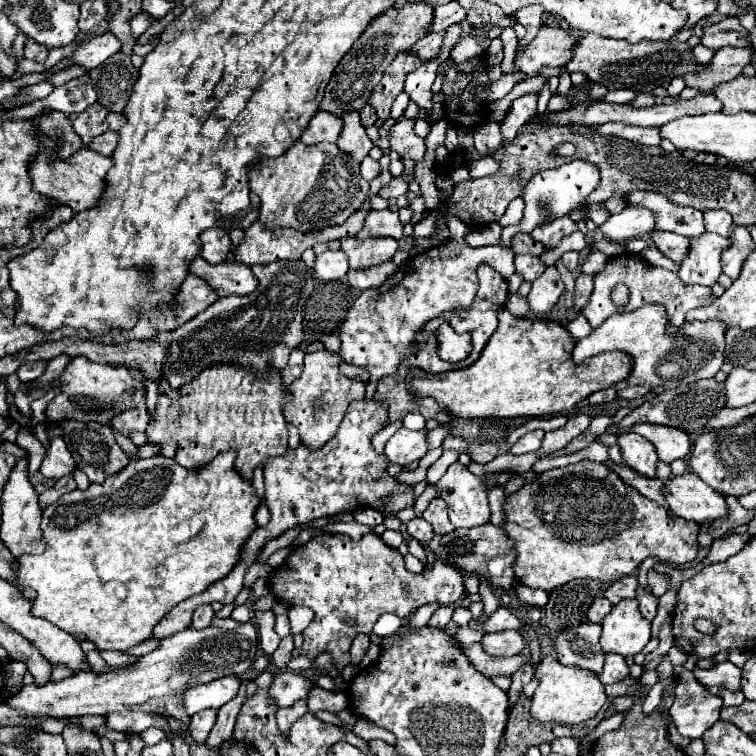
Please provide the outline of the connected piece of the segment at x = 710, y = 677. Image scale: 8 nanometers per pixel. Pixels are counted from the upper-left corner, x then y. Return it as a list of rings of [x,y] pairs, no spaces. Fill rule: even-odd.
[[[722,662],[716,664],[710,670],[700,670],[694,668],[694,676],[704,684],[704,686],[724,686],[730,688],[732,692],[740,692],[742,690],[742,668],[734,666],[732,662]]]

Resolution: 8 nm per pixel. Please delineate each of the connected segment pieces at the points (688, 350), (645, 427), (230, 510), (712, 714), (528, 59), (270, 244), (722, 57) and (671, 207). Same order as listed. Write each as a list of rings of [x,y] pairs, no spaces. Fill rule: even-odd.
[[[646,304],[634,312],[616,312],[600,328],[592,330],[590,336],[576,340],[572,360],[580,364],[588,356],[620,350],[632,358],[632,370],[624,386],[642,384],[656,388],[666,384],[666,388],[674,388],[700,378],[712,378],[724,364],[724,324],[720,320],[692,322],[684,324],[682,330],[686,330],[686,336],[672,338],[666,334],[666,310],[660,304]]]
[[[638,424],[634,426],[634,432],[642,434],[646,440],[650,440],[656,446],[658,458],[666,464],[672,464],[674,460],[684,460],[690,454],[690,438],[686,432],[668,428],[668,426],[656,426],[656,424]]]
[[[224,452],[220,456],[214,458],[214,462],[210,462],[208,466],[200,468],[200,470],[186,470],[182,468],[174,458],[166,458],[166,456],[152,456],[146,460],[132,460],[120,474],[108,476],[108,480],[104,480],[102,484],[90,484],[90,488],[86,492],[82,490],[74,490],[68,492],[64,496],[60,496],[54,504],[50,504],[48,508],[44,508],[42,512],[42,534],[44,534],[44,542],[46,542],[46,550],[40,556],[32,556],[32,554],[24,554],[20,558],[16,558],[16,576],[18,576],[18,586],[22,588],[32,588],[36,590],[36,598],[30,600],[32,602],[32,614],[38,618],[46,618],[50,620],[54,626],[62,628],[64,632],[72,634],[72,636],[86,636],[86,640],[96,644],[98,652],[104,650],[122,650],[126,652],[132,646],[142,644],[146,638],[152,636],[152,628],[182,600],[202,594],[212,582],[224,578],[234,564],[240,560],[240,548],[246,542],[246,538],[256,530],[256,522],[254,522],[254,510],[258,506],[258,496],[254,492],[254,486],[250,482],[246,482],[242,476],[238,476],[232,468],[236,458],[236,452]]]
[[[674,667],[674,674],[680,676],[678,686],[674,690],[674,704],[670,714],[678,732],[690,740],[702,738],[714,722],[720,720],[722,700],[712,696],[694,676],[692,670]]]
[[[542,26],[538,36],[528,46],[516,50],[516,66],[528,76],[538,76],[542,68],[564,66],[576,40],[578,36],[574,38],[562,28]]]
[[[364,202],[360,206],[360,210],[356,210],[342,226],[332,226],[332,228],[324,228],[322,232],[298,232],[298,230],[292,230],[292,228],[282,228],[282,230],[266,230],[264,224],[260,222],[254,222],[252,226],[246,228],[244,232],[244,240],[240,246],[234,248],[232,252],[232,260],[234,262],[242,262],[246,266],[254,266],[254,264],[270,264],[270,262],[276,262],[276,260],[300,260],[302,252],[308,250],[308,248],[314,248],[316,244],[328,244],[330,240],[342,240],[342,238],[348,238],[348,236],[354,236],[362,224],[364,224],[364,218],[370,210],[370,204]]]
[[[726,46],[722,50],[718,50],[714,54],[714,58],[704,64],[704,68],[700,72],[688,72],[688,76],[682,76],[686,86],[700,90],[702,94],[714,94],[714,88],[734,80],[742,68],[746,64],[750,64],[750,56],[752,56],[752,48],[732,48]],[[696,78],[702,78],[700,82],[696,82]]]
[[[630,192],[626,196],[626,202],[640,204],[648,210],[652,210],[656,220],[656,230],[668,230],[674,234],[682,234],[688,238],[702,236],[706,232],[704,228],[704,214],[692,206],[680,206],[672,204],[672,200],[658,192]]]

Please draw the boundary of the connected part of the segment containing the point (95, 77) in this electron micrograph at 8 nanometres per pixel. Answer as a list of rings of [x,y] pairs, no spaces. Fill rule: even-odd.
[[[118,52],[96,66],[96,70],[90,72],[90,78],[98,94],[98,104],[108,108],[108,112],[124,112],[138,80],[138,70],[132,66],[128,54]]]

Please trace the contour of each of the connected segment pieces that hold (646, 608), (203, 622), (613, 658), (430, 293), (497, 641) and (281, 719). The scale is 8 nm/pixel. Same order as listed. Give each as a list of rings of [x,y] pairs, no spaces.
[[[638,586],[638,596],[636,596],[636,600],[640,602],[640,612],[642,612],[642,616],[652,622],[654,616],[656,616],[656,608],[658,608],[656,598],[654,598],[652,594],[648,594],[648,592],[644,592],[644,590]]]
[[[206,604],[206,606],[200,606],[200,608],[196,608],[196,612],[194,612],[194,616],[192,616],[190,628],[196,628],[196,630],[206,628],[206,626],[210,626],[212,618],[214,618],[212,606],[208,606],[208,604]]]
[[[606,654],[604,670],[602,670],[602,684],[610,686],[610,684],[618,684],[626,678],[630,678],[630,670],[628,670],[626,660],[616,654]]]
[[[458,218],[448,220],[448,230],[450,238],[444,244],[434,246],[412,260],[408,258],[408,262],[402,264],[398,272],[394,272],[380,288],[364,290],[350,308],[346,322],[338,332],[342,340],[340,356],[348,364],[368,370],[368,382],[380,382],[384,376],[390,376],[396,372],[400,360],[406,360],[412,352],[416,352],[416,332],[420,332],[426,322],[448,310],[472,306],[478,292],[478,264],[488,262],[506,276],[514,274],[512,250],[502,246],[468,246],[468,228]]]
[[[504,630],[486,634],[482,638],[482,648],[490,656],[514,656],[526,648],[526,638],[518,630]]]
[[[296,700],[296,704],[292,704],[292,708],[280,708],[276,712],[276,718],[278,718],[278,728],[282,732],[288,732],[288,728],[308,710],[306,702],[304,700]]]

